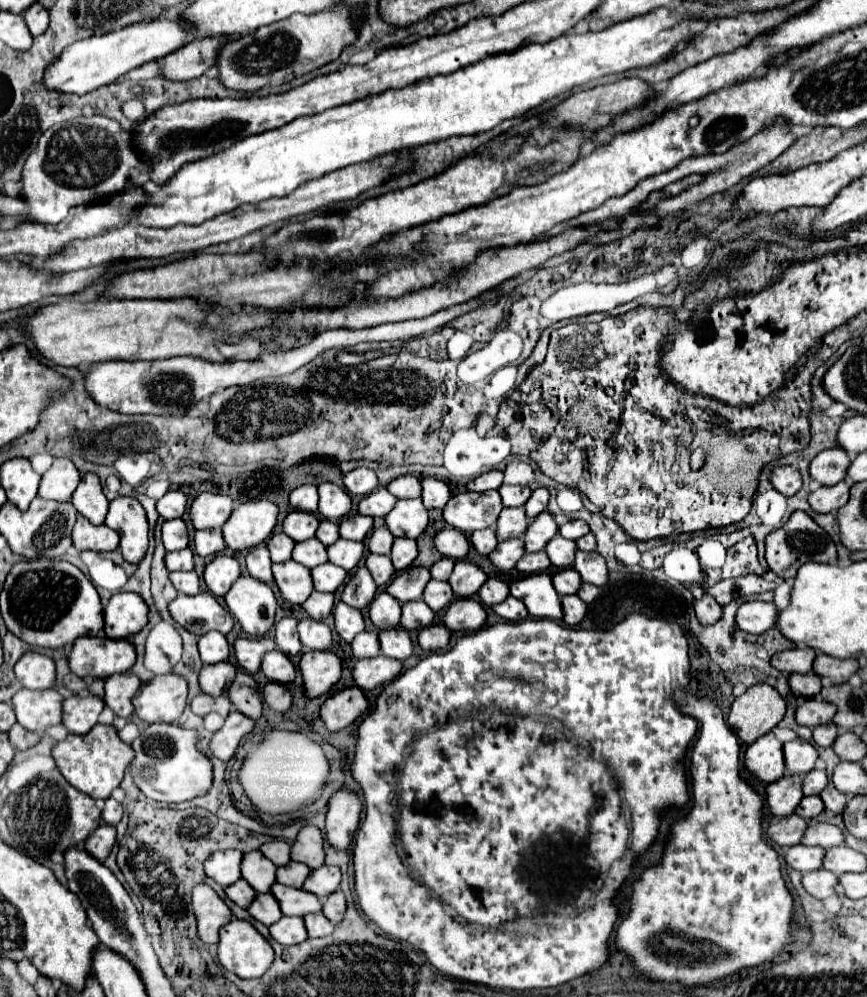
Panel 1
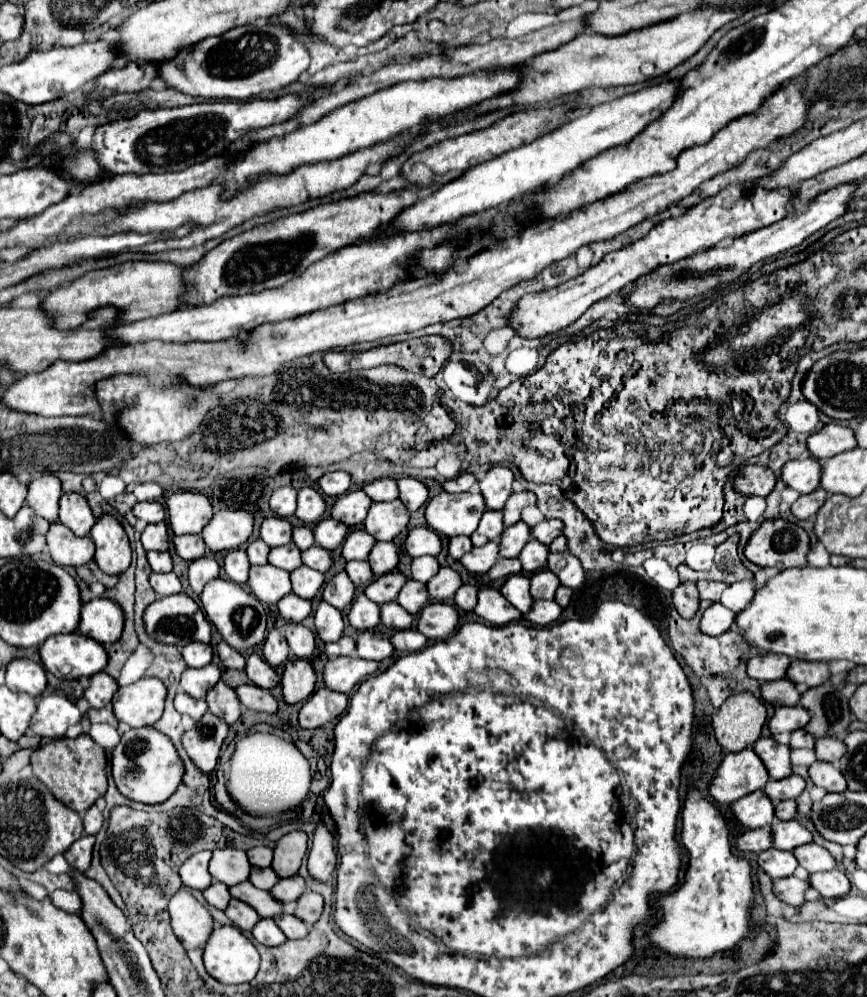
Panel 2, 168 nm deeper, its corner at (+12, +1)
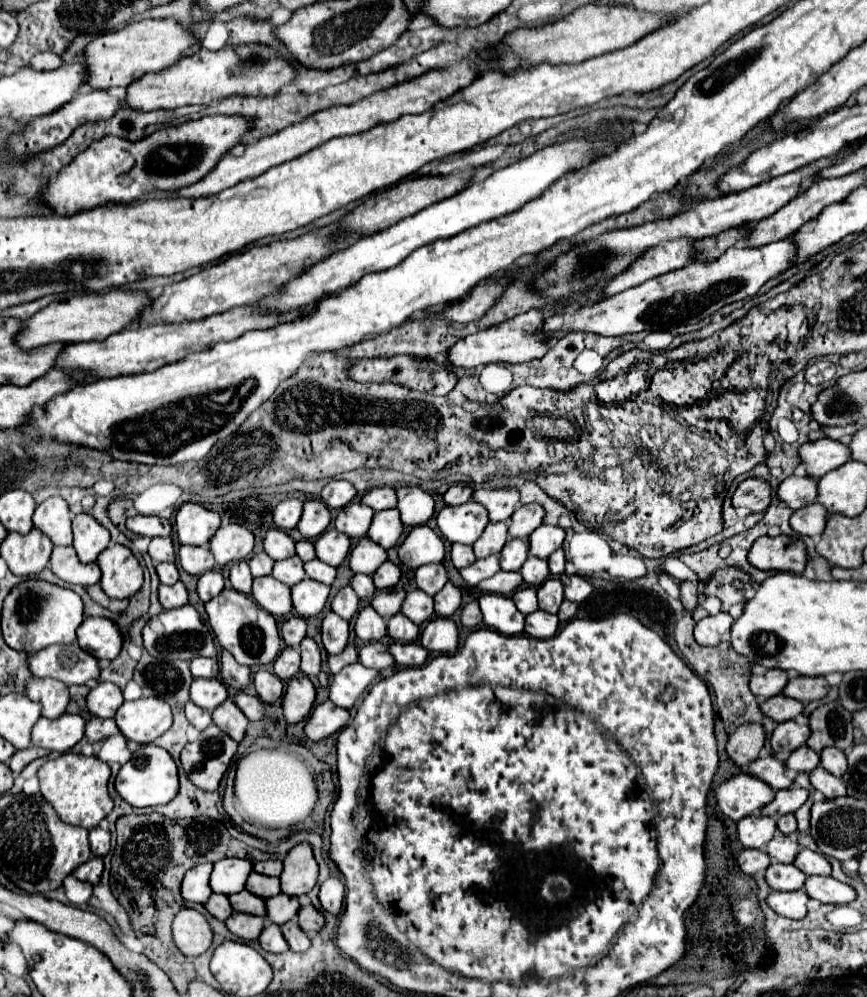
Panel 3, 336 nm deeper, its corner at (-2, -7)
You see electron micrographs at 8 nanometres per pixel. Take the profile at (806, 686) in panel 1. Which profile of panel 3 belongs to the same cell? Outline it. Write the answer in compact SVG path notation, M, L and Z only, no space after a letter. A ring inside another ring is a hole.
M778 694L778 696L772 696L766 702L762 702L760 710L774 722L786 722L786 720L794 720L798 714L802 714L804 704L794 698L786 698L786 696Z

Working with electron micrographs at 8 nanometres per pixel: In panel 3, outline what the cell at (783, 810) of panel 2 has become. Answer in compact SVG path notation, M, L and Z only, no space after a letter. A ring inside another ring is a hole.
M794 814L780 816L776 824L778 824L778 830L780 830L782 834L786 834L786 836L792 836L792 834L796 834L796 818L794 818Z

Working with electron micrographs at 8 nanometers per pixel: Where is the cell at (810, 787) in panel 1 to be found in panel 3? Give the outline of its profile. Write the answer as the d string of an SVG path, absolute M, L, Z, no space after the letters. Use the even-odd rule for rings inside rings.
M792 786L792 788L786 788L786 790L778 790L776 798L768 806L762 808L762 814L776 820L784 814L796 812L806 800L808 800L808 790L804 790L804 788Z

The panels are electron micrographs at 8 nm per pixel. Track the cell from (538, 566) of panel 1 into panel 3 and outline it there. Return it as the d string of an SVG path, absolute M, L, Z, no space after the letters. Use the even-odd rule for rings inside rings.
M496 572L492 578L486 578L478 584L482 592L492 592L502 596L510 596L520 586L522 586L520 572Z

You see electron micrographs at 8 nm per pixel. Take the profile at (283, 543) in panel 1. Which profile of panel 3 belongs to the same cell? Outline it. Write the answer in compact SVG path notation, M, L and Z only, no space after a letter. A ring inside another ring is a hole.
M260 552L260 554L254 554L250 560L248 560L248 566L250 566L250 572L254 578L260 578L260 576L268 576L272 572L272 566L274 566L274 560L266 554L266 552Z

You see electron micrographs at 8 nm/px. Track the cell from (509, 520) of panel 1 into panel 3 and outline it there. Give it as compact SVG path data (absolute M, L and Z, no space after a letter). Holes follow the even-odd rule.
M490 522L482 536L472 544L476 558L486 558L498 554L508 540L508 526L504 522Z

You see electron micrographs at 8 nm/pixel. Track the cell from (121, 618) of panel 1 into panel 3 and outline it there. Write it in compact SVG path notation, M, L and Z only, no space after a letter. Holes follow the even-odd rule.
M86 618L76 636L78 646L96 660L114 660L122 648L122 634L108 618Z

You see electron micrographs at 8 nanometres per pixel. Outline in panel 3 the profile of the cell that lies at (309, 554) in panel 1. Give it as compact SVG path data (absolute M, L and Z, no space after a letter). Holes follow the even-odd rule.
M292 556L292 558L286 558L282 562L274 562L274 568L272 568L272 576L280 582L284 582L286 586L294 586L298 584L302 578L306 578L304 574L304 562L298 558L298 556Z

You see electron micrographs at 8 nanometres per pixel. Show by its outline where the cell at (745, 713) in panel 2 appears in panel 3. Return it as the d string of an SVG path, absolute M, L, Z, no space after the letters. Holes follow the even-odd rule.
M744 724L728 738L728 756L734 764L748 766L758 758L760 748L764 746L764 728L760 724Z

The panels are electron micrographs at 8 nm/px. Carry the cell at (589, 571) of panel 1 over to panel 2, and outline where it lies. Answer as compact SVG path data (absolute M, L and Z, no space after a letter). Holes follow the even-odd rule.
M570 552L550 554L548 556L548 568L558 576L560 584L564 584L568 588L576 590L586 582L586 572L582 568L582 562Z

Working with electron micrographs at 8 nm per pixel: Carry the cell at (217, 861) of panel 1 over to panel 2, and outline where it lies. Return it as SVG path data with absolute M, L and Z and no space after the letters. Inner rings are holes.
M210 850L198 852L190 856L182 868L180 868L180 878L186 888L194 890L206 890L212 884L212 876L208 876L208 860L212 858Z

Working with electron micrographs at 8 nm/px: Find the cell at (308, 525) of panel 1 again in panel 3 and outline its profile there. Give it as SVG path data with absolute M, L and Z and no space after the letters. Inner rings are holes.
M272 528L266 532L266 538L264 538L264 552L272 558L272 560L284 560L284 558L290 558L294 556L294 540L278 530L278 528Z

